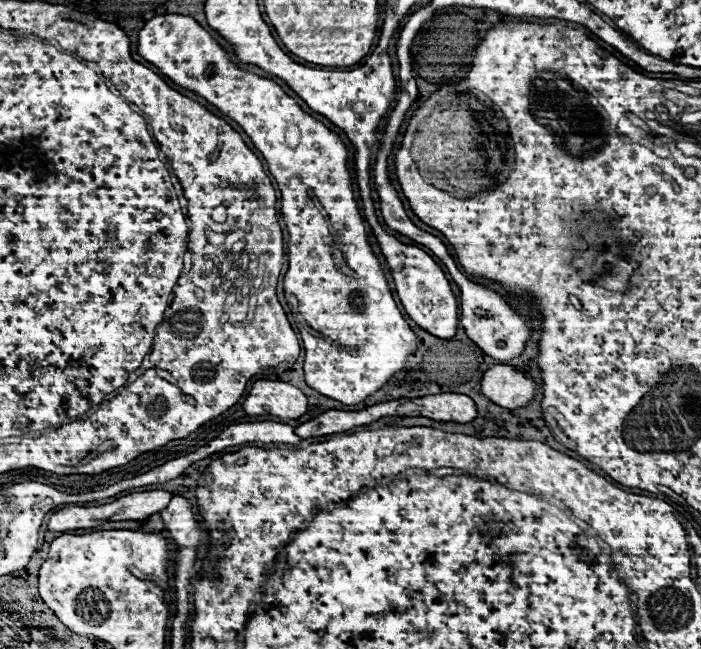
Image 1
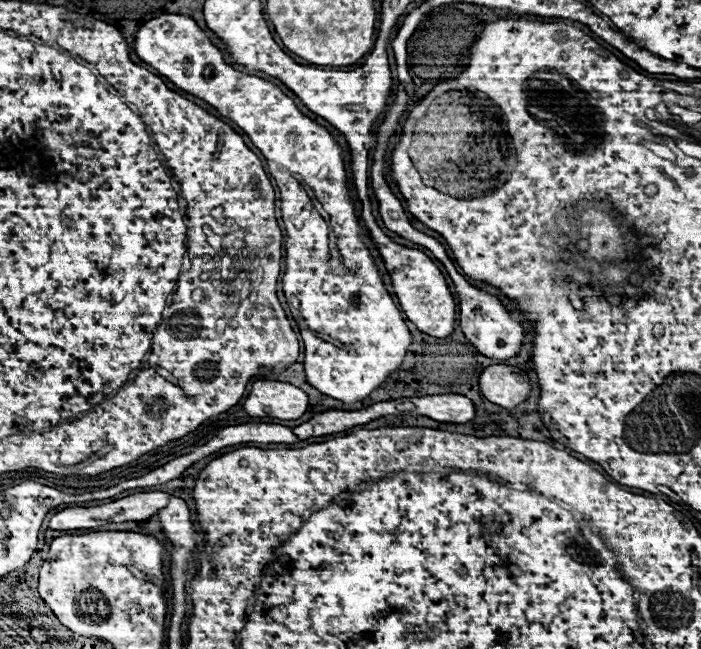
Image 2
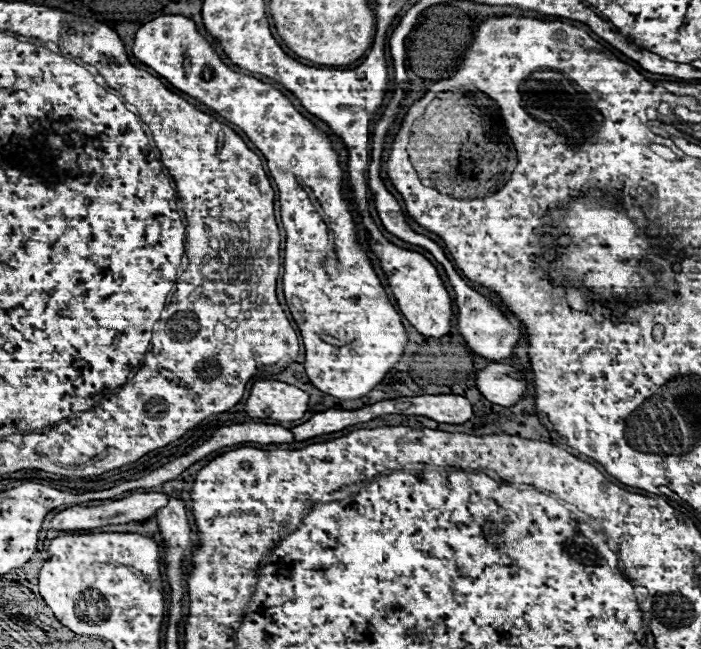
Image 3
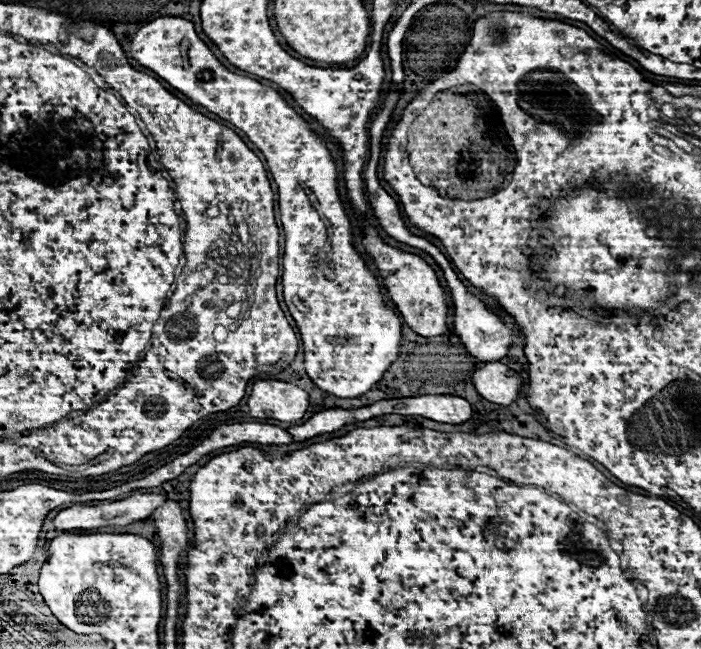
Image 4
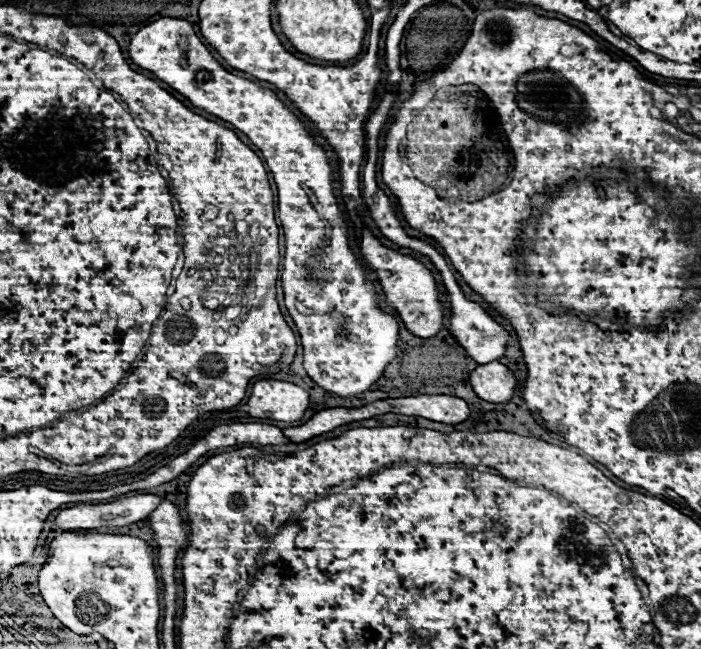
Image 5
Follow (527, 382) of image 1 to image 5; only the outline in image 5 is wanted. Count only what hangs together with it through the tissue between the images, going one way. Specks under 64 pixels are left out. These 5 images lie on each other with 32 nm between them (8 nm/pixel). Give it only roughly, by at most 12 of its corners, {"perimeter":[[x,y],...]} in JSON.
{"perimeter":[[498,360],[478,366],[470,384],[482,400],[508,404],[518,388]]}

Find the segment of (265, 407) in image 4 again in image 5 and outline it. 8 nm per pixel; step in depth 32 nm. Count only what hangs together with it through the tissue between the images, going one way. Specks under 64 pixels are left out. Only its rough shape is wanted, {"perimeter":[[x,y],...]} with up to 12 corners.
{"perimeter":[[258,380],[248,414],[300,420],[308,392],[292,382]]}

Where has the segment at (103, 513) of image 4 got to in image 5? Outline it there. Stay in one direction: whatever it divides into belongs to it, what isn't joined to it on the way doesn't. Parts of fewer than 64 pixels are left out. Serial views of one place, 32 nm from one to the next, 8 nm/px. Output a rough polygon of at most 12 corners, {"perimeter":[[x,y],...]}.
{"perimeter":[[136,494],[110,504],[78,504],[56,516],[60,530],[128,526],[164,498]]}

